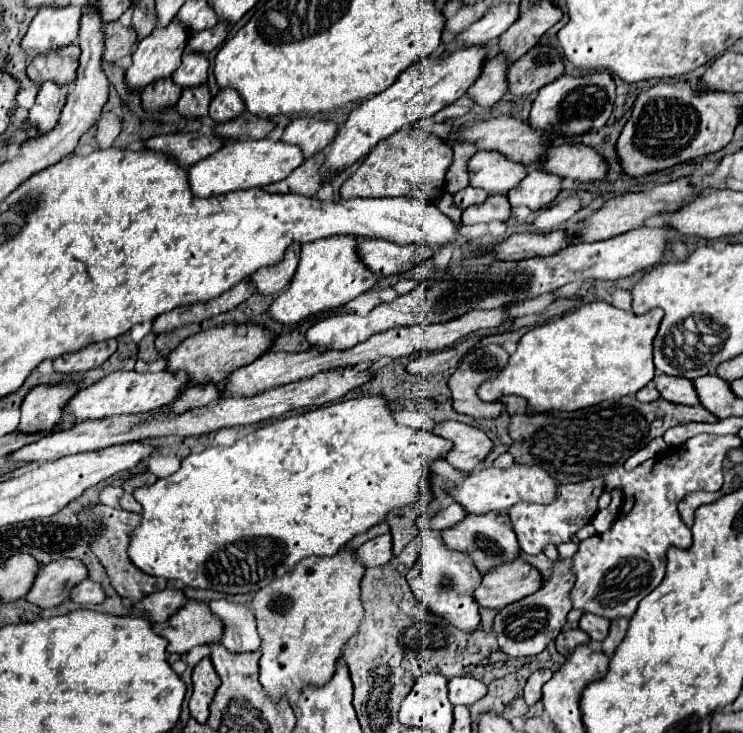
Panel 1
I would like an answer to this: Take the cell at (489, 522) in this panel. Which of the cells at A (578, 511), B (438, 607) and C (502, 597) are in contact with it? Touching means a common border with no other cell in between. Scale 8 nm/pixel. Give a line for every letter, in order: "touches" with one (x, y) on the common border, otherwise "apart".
A: touches (514, 531)
B: touches (469, 557)
C: touches (500, 565)

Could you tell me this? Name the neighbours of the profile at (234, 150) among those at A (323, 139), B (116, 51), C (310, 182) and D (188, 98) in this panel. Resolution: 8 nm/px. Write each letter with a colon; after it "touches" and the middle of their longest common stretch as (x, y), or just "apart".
A: touches (295, 145)
B: apart
C: touches (283, 178)
D: apart

